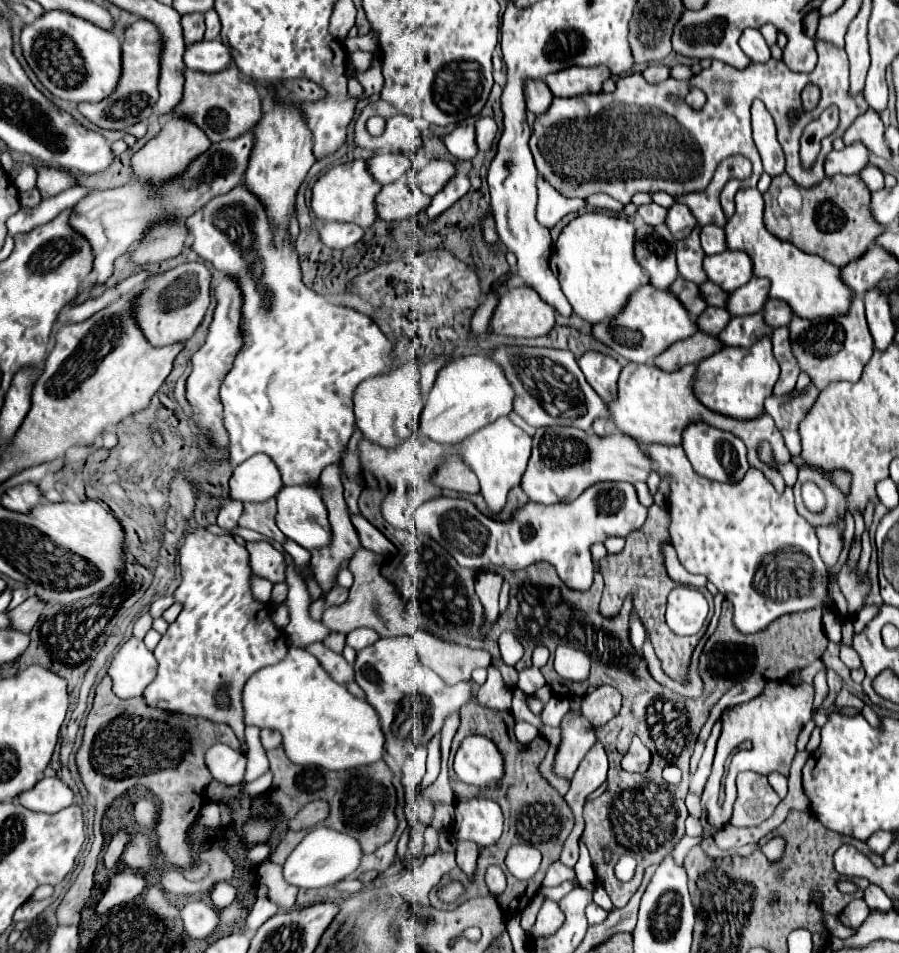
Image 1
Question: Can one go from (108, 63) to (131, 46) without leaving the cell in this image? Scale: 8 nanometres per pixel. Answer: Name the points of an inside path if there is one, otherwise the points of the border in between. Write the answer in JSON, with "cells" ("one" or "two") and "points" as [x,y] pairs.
{"cells":"two","points":[[75,105],[83,102],[101,101],[103,98],[109,97],[110,93],[114,91],[115,86],[118,85],[119,74],[122,72],[121,40]]}

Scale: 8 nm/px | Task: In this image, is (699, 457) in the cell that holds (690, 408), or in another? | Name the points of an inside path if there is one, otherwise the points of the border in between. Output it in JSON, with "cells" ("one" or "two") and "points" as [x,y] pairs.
{"cells":"two","points":[[682,446],[685,430],[695,422],[704,422],[706,425],[728,430],[743,441],[747,449],[749,468]]}

